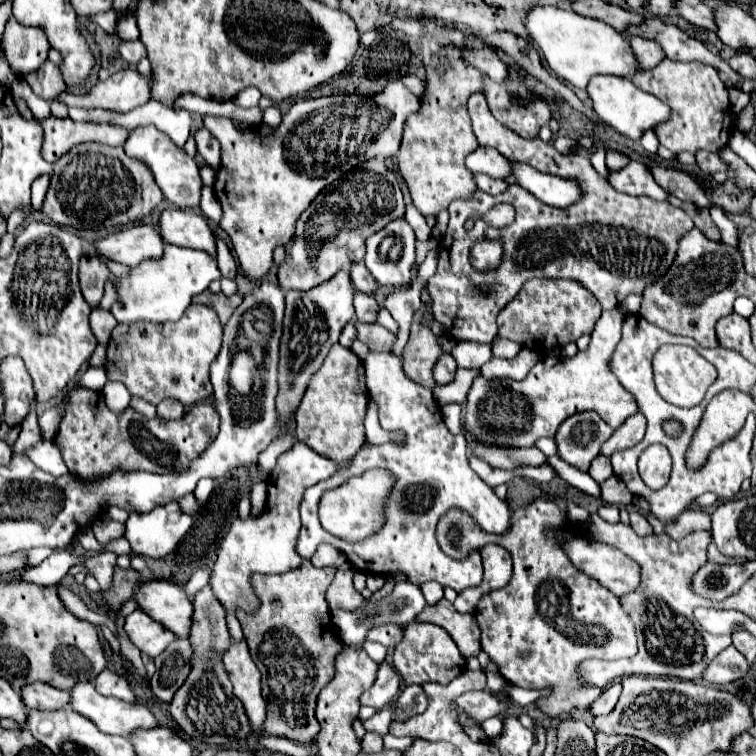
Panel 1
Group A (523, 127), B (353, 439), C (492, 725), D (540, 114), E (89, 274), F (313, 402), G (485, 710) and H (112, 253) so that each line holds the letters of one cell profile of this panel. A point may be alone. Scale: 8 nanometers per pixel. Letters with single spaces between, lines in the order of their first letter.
A D
B F
C
E
G
H

